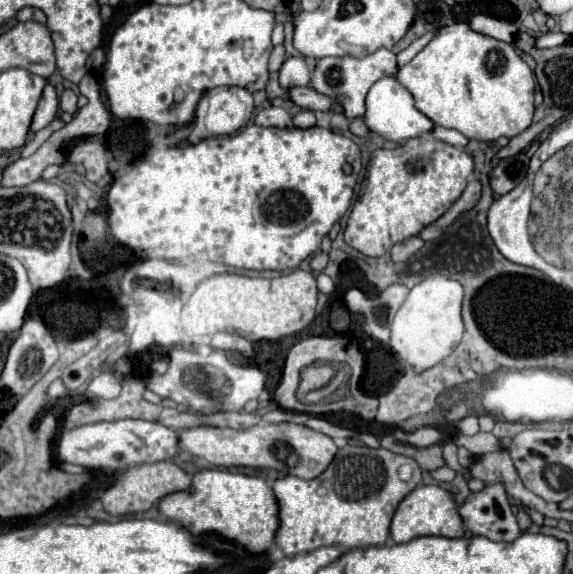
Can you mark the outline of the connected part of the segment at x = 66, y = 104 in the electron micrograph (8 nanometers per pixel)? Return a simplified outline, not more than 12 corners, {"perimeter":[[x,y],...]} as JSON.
{"perimeter":[[70,88],[60,98],[64,112],[76,112],[76,96]]}

